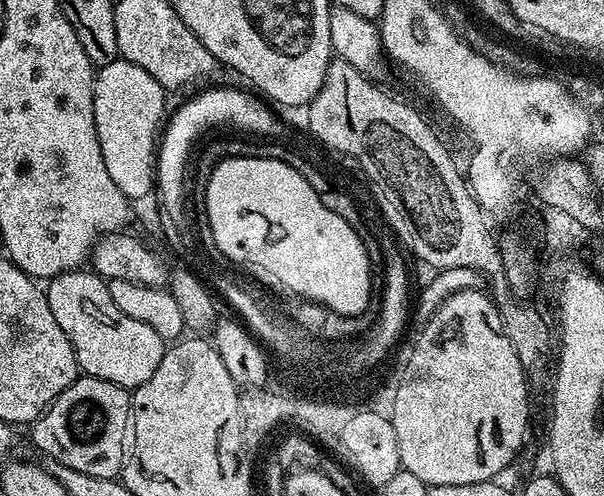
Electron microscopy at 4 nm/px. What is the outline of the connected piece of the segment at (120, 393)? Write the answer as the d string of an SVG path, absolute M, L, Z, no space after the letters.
M80 375L74 380L65 391L58 396L58 398L51 404L51 407L43 411L42 416L30 425L29 432L31 432L31 440L50 458L54 463L64 464L73 470L81 470L81 474L93 474L93 478L105 478L106 480L114 480L122 473L125 467L125 452L123 456L123 447L128 447L129 444L129 425L131 422L131 392L128 389L117 386L113 382L105 382L101 378L93 378L92 376Z

